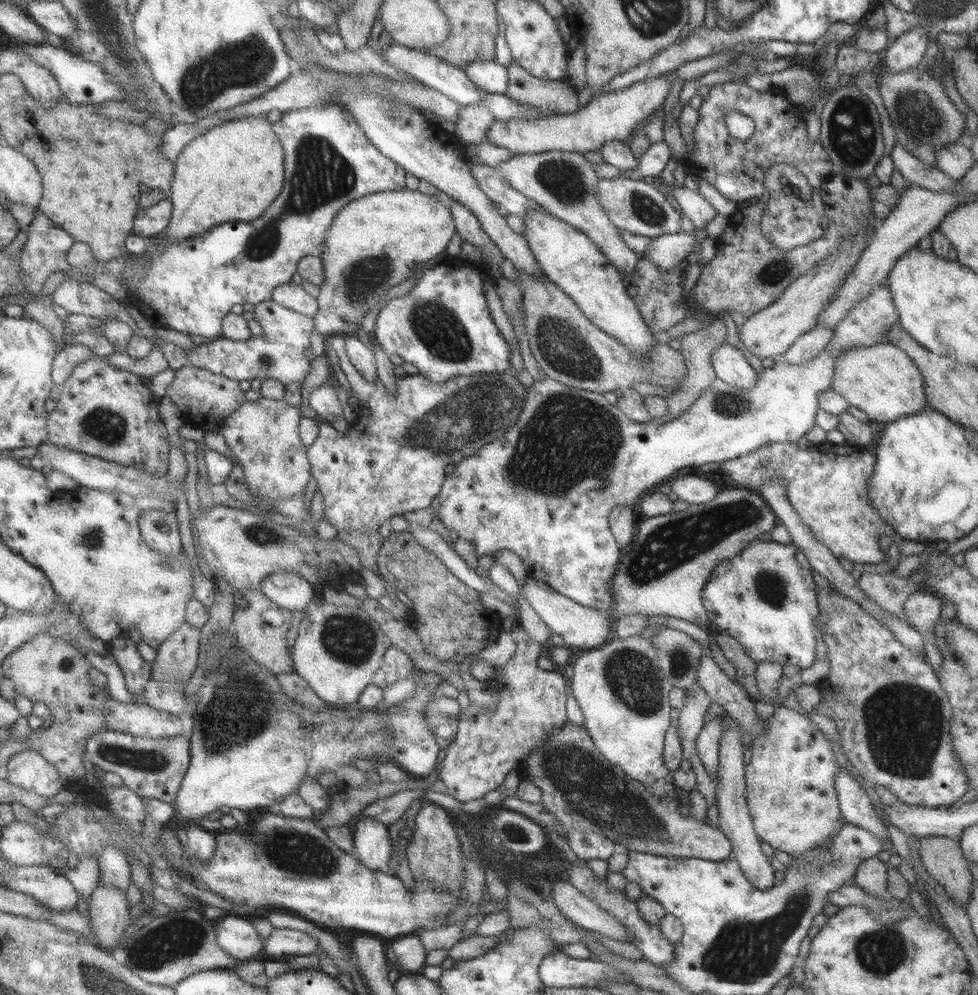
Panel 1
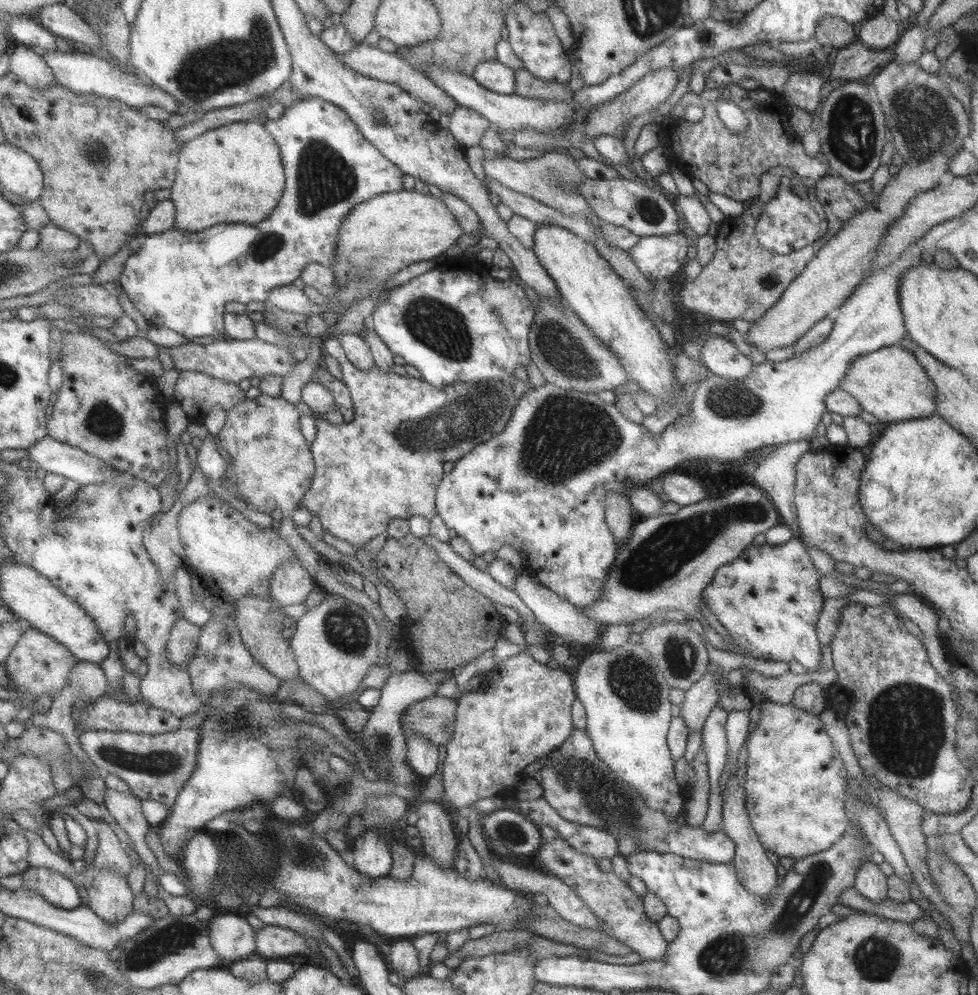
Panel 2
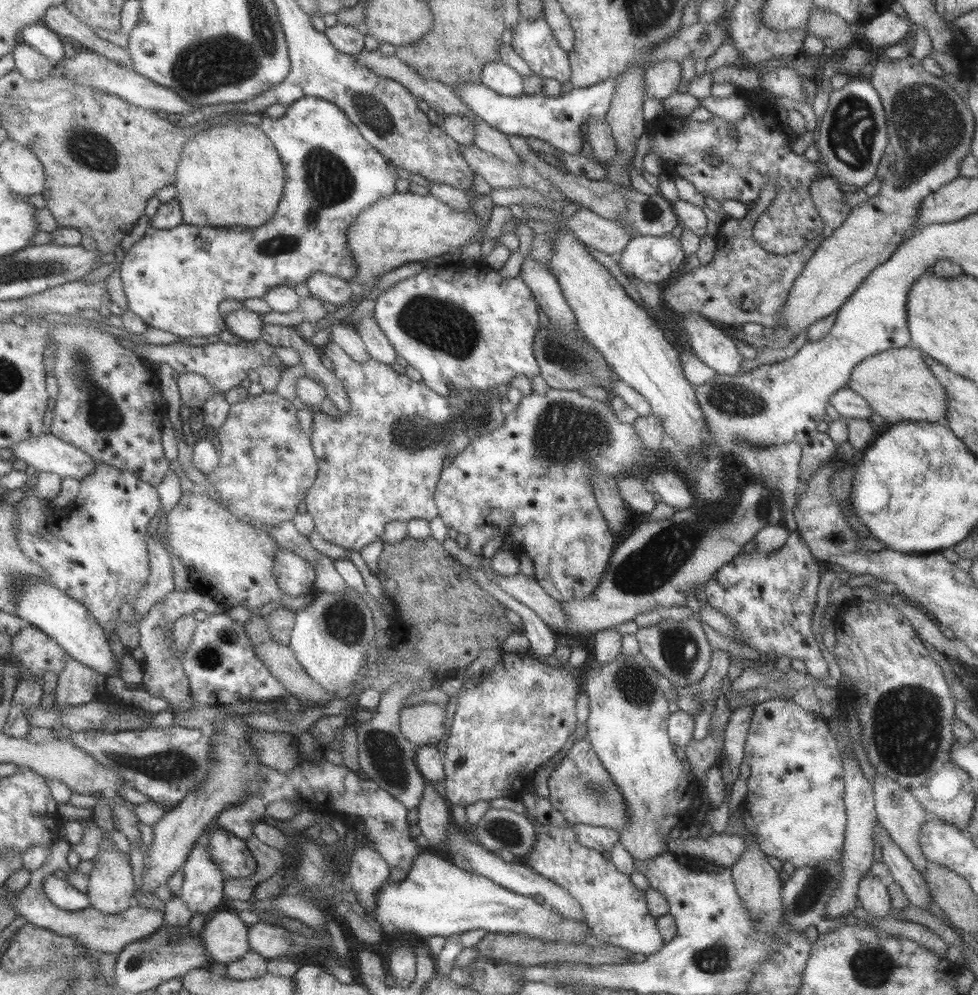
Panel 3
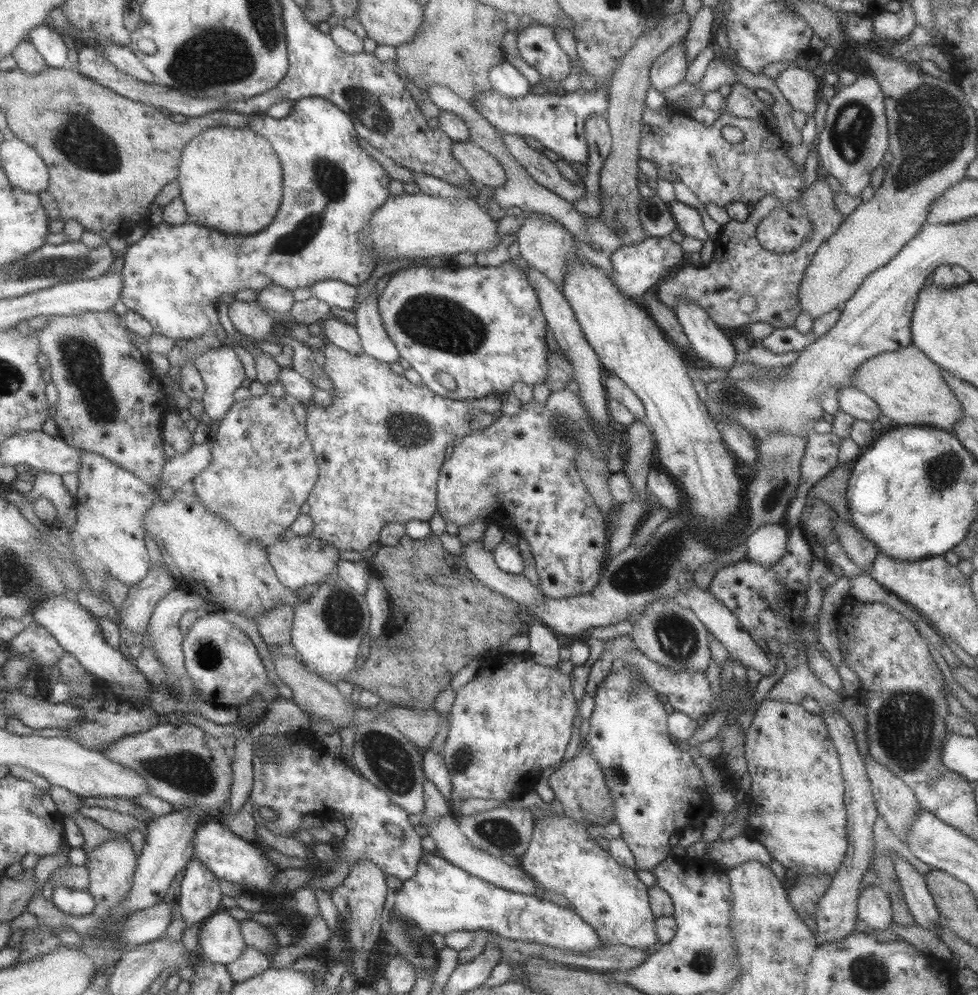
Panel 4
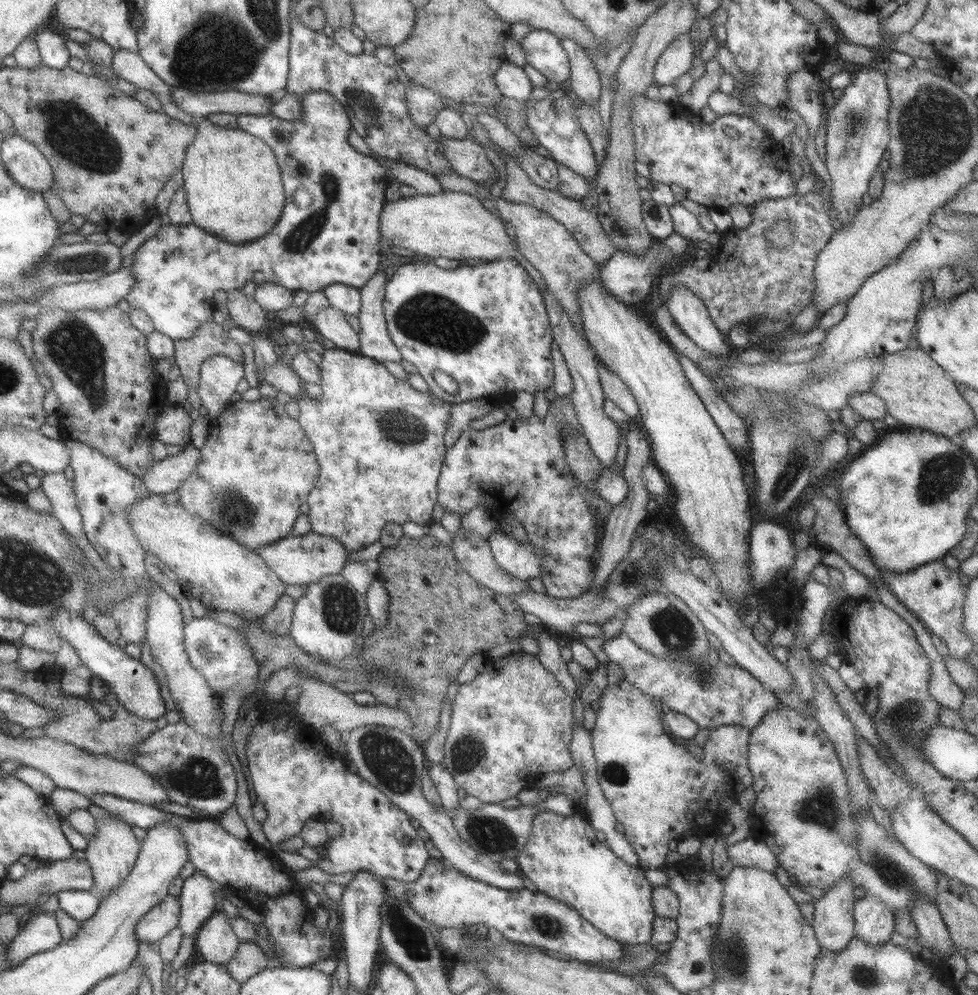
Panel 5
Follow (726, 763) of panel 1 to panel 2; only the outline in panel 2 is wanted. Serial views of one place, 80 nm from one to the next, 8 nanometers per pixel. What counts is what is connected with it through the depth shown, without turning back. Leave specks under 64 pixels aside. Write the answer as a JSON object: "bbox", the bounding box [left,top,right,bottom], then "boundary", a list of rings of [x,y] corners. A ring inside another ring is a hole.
{"bbox":[720,776,777,897],"boundary":[[[731,776],[727,782],[727,788],[722,792],[721,823],[720,830],[735,844],[734,858],[731,860],[739,882],[747,891],[758,897],[766,897],[777,885],[777,870],[775,865],[765,857],[756,832],[750,823],[746,809],[746,796],[744,790],[739,787],[737,776]]]}

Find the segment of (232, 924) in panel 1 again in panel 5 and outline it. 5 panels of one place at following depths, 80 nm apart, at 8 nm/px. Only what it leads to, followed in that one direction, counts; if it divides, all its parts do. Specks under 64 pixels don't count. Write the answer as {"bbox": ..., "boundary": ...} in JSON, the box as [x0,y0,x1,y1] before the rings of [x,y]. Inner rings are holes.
{"bbox":[193,911,240,964],"boundary":[[[221,911],[205,920],[193,937],[197,952],[213,964],[229,962],[240,943],[232,931],[230,918]]]}

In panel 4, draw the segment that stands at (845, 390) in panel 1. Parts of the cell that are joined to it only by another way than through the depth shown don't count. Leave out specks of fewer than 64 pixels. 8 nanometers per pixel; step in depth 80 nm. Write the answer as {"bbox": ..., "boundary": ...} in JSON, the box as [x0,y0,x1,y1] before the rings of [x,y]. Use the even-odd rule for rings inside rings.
{"bbox":[851,344,962,434],"boundary":[[[911,344],[865,360],[858,366],[851,385],[875,400],[880,414],[898,425],[929,425],[953,434],[962,410],[942,378],[937,364]]]}

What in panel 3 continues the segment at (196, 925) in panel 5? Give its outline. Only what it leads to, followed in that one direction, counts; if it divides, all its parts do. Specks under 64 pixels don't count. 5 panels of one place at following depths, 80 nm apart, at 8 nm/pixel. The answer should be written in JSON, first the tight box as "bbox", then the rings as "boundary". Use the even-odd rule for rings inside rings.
{"bbox":[181,841,225,917],"boundary":[[[203,841],[195,842],[183,863],[183,882],[181,900],[192,912],[208,917],[219,908],[223,900],[223,881],[225,880],[218,864],[211,860]]]}

